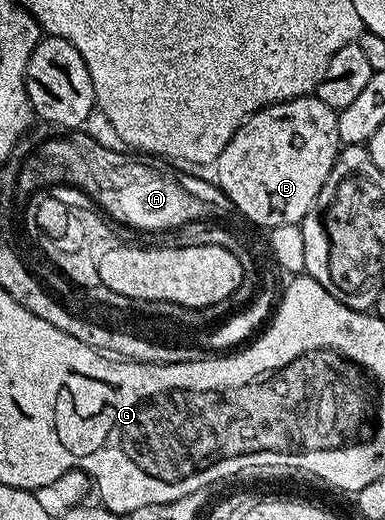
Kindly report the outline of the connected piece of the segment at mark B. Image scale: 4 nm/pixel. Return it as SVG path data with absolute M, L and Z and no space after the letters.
M316 97L287 99L253 112L237 129L229 145L221 149L219 158L213 164L217 185L232 208L262 229L290 223L302 224L339 156L341 144L337 133L338 120L337 111Z

